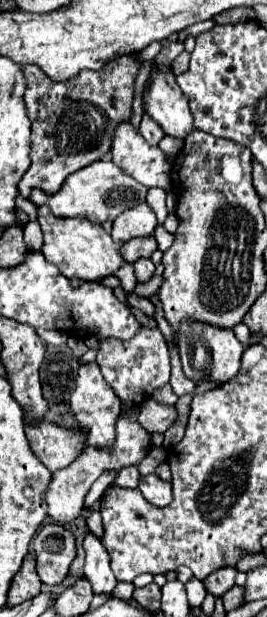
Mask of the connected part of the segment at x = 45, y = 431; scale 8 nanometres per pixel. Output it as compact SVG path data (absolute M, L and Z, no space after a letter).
M46 420L26 422L24 430L26 430L26 438L30 442L34 456L50 472L56 472L68 466L68 462L72 462L72 458L76 458L76 454L84 450L86 438L88 438L86 428L84 430L78 426L66 428Z

